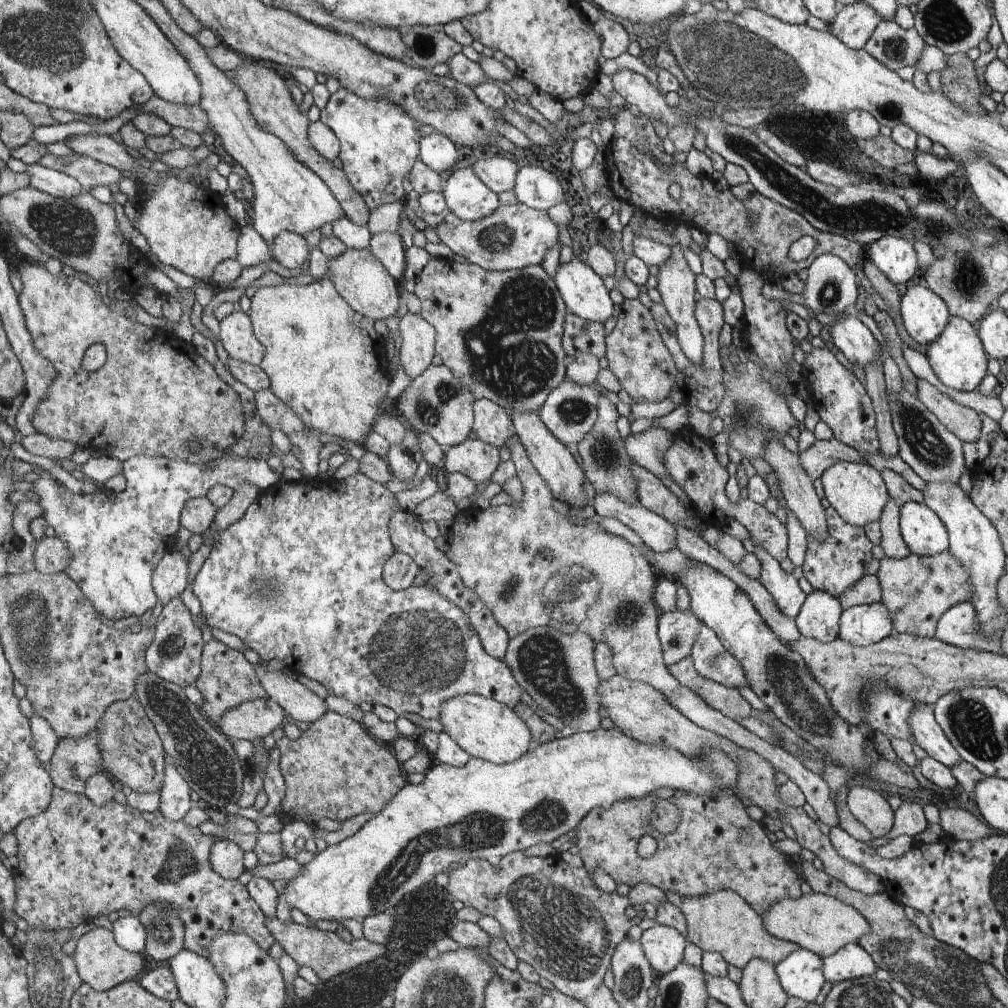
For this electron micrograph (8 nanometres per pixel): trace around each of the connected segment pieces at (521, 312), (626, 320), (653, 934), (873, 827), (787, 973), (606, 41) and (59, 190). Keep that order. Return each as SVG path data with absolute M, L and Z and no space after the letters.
M431 258L415 284L415 293L422 302L421 315L437 329L438 356L469 387L475 400L491 400L509 414L539 411L567 376L564 332L568 307L565 299L560 298L556 279L541 264L526 270L487 271L474 263L454 264L447 259Z
M625 299L621 307L616 327L607 339L608 352L605 356L608 359L608 368L634 402L660 402L668 397L675 385L675 360L665 347L651 309L644 306L640 299Z
M657 923L643 931L640 942L648 962L661 976L676 969L684 960L688 938L677 928Z
M849 788L847 806L850 812L872 833L874 838L884 836L893 827L894 811L883 796L872 788Z
M800 947L789 954L784 961L780 961L776 969L781 985L785 987L790 997L812 1002L816 1000L816 996L826 982L822 965L821 956Z
M601 16L594 26L602 37L602 54L606 58L615 59L627 52L631 41L626 28L621 23Z
M40 163L28 165L25 172L30 178L30 187L55 197L69 199L83 191L82 185L75 178Z

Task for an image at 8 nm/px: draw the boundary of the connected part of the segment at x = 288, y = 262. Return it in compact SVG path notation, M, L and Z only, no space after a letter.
M284 231L272 242L271 256L284 268L298 268L308 258L308 244L302 235Z

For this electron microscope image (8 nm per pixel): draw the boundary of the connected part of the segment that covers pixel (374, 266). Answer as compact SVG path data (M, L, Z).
M347 248L340 256L329 259L329 270L337 290L355 311L375 321L396 315L401 304L400 283L370 249Z

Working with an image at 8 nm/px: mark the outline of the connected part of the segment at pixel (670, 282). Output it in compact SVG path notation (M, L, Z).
M674 244L670 249L670 256L659 268L658 273L658 292L661 294L661 301L666 305L668 314L677 324L677 337L681 344L684 354L690 362L696 364L702 362L702 336L698 328L697 318L694 318L694 306L696 304L697 278L688 268L688 262L682 254L682 246Z

